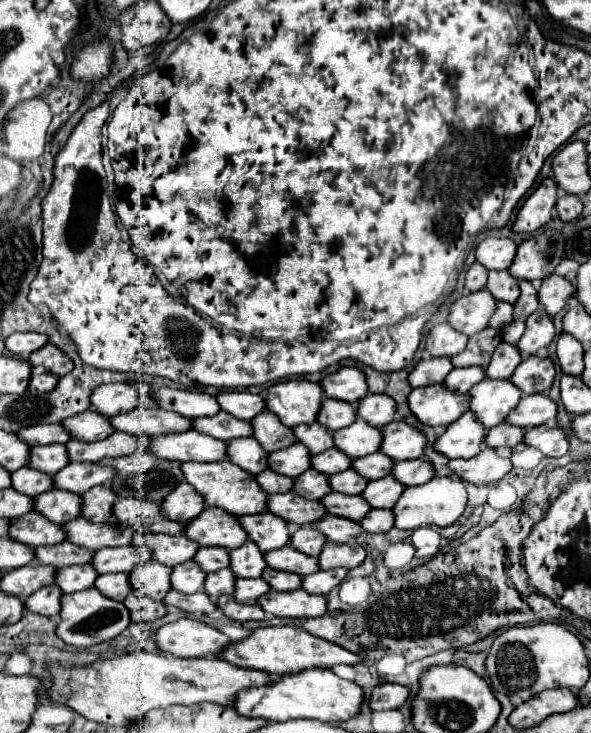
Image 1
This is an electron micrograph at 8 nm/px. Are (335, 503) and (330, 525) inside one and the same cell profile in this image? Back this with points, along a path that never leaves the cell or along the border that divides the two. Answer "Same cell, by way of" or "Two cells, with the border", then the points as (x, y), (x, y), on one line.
Two cells, with the border (328, 513), (331, 513), (335, 516), (342, 516), (343, 518), (356, 520), (357, 522), (361, 523)

